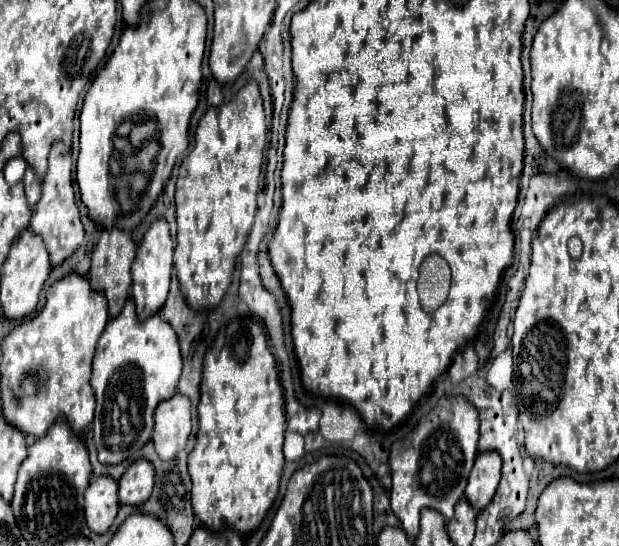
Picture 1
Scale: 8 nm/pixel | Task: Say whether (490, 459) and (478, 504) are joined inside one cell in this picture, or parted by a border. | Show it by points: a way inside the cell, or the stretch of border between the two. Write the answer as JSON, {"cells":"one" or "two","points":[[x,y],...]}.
{"cells":"one","points":[[488,482]]}

